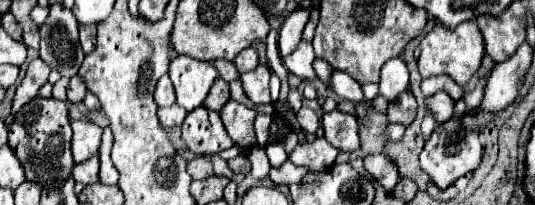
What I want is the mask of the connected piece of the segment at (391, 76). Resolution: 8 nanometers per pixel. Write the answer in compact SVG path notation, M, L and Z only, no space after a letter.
M401 57L387 61L381 69L381 81L379 81L381 95L387 101L395 99L399 93L407 89L407 85L409 85L409 71L407 71L405 61Z

